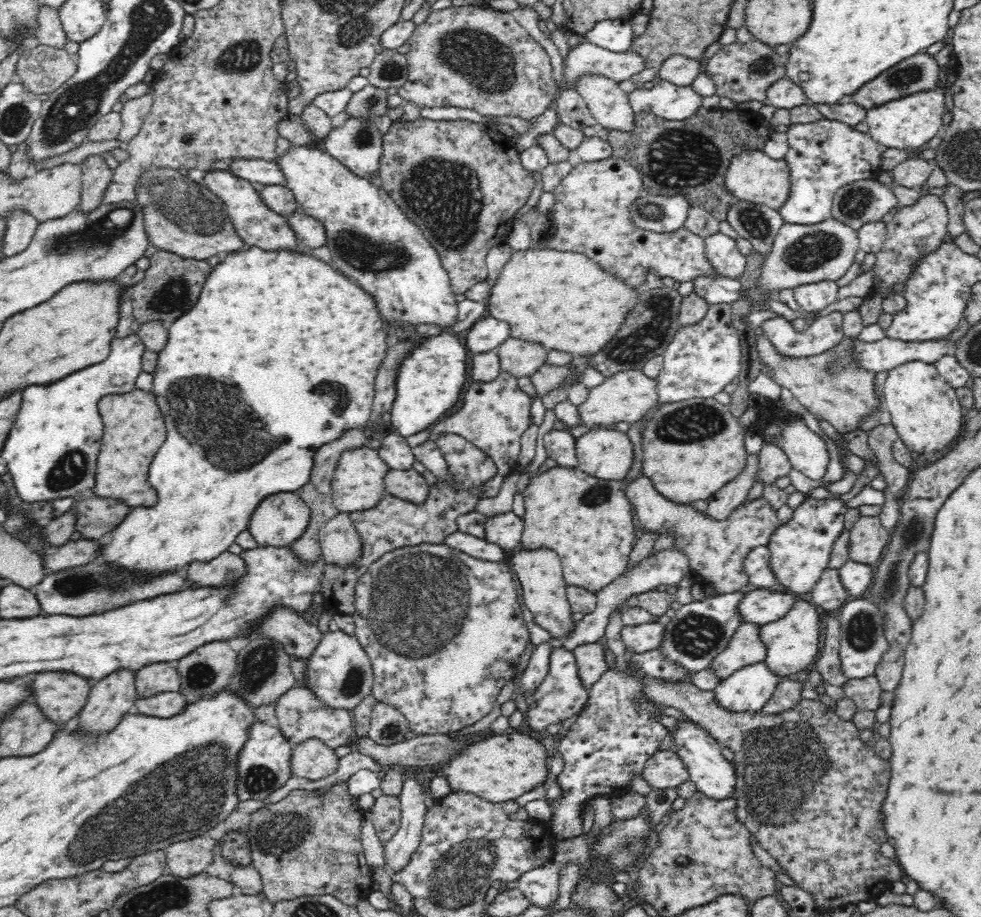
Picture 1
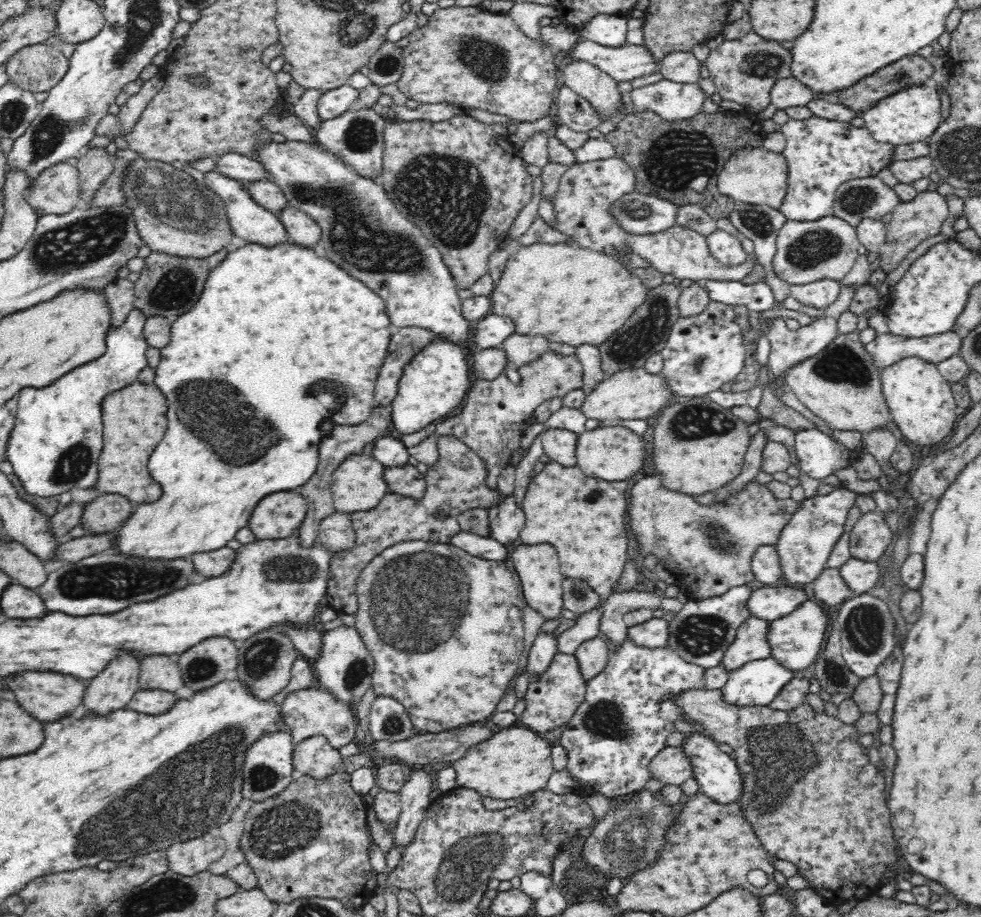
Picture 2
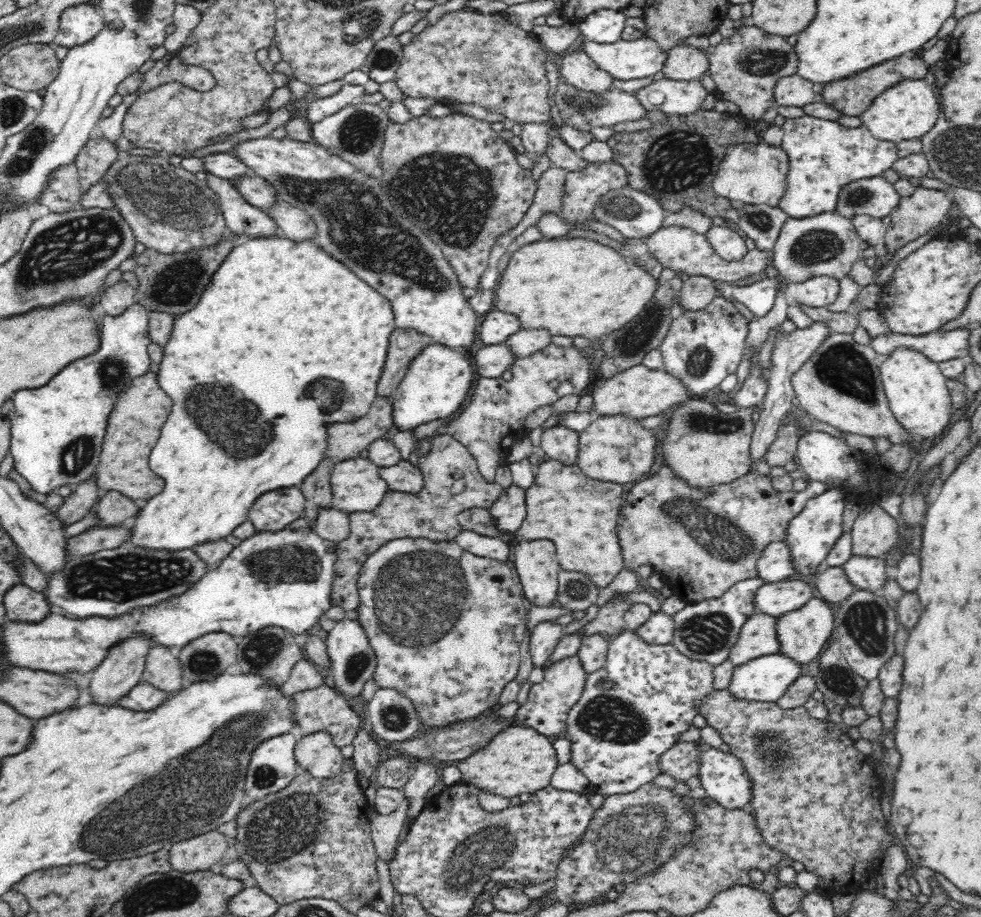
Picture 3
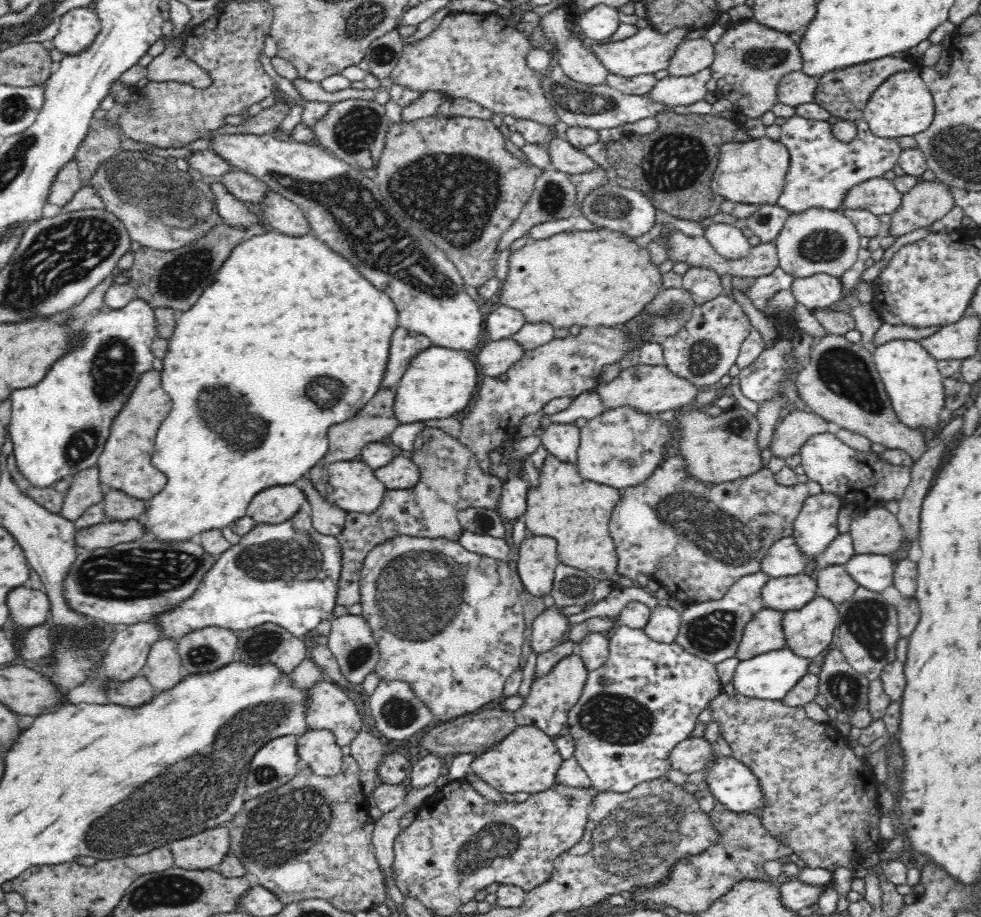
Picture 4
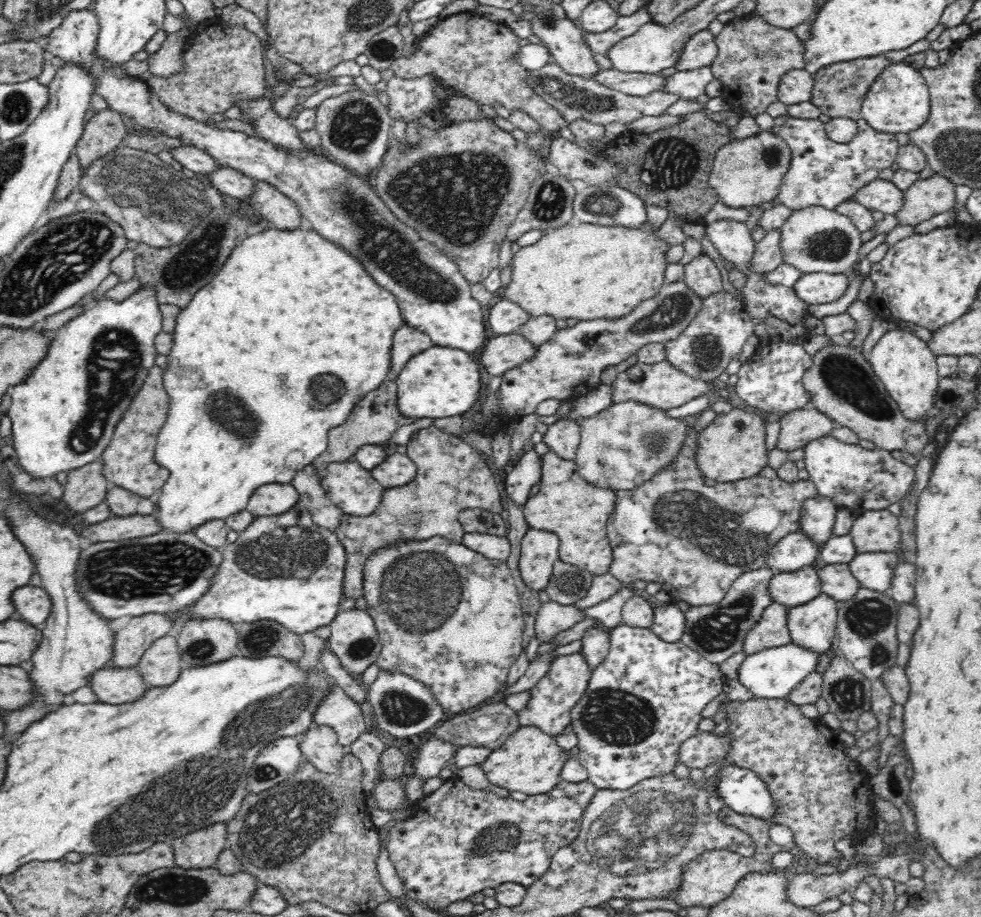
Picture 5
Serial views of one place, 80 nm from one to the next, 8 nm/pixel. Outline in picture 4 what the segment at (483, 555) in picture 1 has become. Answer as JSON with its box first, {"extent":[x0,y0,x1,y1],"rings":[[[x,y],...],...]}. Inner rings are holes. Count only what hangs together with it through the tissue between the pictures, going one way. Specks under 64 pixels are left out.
{"extent":[458,531,510,563],"rings":[[[463,531],[458,538],[459,544],[469,552],[507,563],[510,560],[509,538],[496,538],[487,534],[474,534]]]}

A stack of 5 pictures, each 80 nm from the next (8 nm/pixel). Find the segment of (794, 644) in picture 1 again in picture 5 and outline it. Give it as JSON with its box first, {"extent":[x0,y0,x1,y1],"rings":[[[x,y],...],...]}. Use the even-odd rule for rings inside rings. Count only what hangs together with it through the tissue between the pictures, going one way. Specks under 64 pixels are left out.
{"extent":[786,593,838,654],"rings":[[[824,593],[805,602],[802,606],[798,606],[798,608],[790,608],[786,618],[790,642],[818,654],[825,652],[831,646],[835,646],[837,617],[838,608],[836,600]]]}

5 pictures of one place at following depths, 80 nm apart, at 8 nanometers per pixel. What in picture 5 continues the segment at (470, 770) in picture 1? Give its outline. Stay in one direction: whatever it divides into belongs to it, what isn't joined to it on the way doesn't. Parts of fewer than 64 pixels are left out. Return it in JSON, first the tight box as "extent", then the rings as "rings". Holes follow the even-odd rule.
{"extent":[476,726,568,795],"rings":[[[527,726],[518,727],[498,750],[491,751],[484,762],[476,765],[481,767],[491,784],[506,788],[511,793],[536,795],[550,792],[561,781],[560,770],[566,760],[568,753],[558,746],[555,736],[536,726]]]}

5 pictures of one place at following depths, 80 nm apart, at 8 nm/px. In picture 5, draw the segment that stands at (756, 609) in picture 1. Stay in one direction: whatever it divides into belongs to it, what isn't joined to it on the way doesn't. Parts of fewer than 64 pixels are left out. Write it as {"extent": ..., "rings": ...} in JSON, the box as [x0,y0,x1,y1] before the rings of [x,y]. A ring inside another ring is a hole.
{"extent":[768,565,822,609],"rings":[[[811,565],[798,572],[775,574],[768,589],[772,602],[783,604],[788,609],[798,608],[822,593],[820,578]]]}

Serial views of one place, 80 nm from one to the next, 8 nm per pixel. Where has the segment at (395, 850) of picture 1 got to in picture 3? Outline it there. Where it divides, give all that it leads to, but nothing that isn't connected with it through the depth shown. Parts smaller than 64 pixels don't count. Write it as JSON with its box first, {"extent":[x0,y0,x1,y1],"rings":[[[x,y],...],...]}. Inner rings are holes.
{"extent":[402,762,441,831],"rings":[[[426,762],[413,770],[410,780],[403,786],[402,792],[408,801],[405,822],[408,831],[416,822],[417,816],[424,810],[428,802],[426,794],[436,786],[440,776],[441,769],[438,769],[436,764]]]}

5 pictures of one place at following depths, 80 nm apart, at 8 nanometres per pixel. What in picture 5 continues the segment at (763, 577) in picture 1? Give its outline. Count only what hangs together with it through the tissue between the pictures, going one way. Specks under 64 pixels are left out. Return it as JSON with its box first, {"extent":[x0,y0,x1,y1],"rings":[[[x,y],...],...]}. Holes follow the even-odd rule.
{"extent":[766,531,819,574],"rings":[[[796,531],[781,538],[766,558],[766,568],[775,574],[798,572],[817,561],[819,548],[804,533]]]}

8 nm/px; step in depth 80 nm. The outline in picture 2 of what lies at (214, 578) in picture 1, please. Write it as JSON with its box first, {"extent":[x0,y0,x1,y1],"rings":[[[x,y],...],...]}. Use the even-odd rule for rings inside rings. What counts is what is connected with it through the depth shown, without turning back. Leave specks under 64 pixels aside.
{"extent":[191,548,236,580],"rings":[[[232,548],[216,549],[216,552],[208,552],[208,554],[194,554],[191,560],[199,577],[204,580],[210,578],[218,578],[230,572],[230,567],[236,560],[236,552]]]}

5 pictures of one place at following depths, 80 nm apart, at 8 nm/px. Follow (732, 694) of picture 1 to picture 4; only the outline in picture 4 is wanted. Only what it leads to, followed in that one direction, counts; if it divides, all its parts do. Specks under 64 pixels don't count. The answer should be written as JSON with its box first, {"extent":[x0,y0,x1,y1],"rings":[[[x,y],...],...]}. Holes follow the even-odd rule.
{"extent":[732,648,808,700],"rings":[[[786,648],[760,653],[750,660],[738,663],[732,680],[735,693],[748,698],[782,700],[787,692],[805,676],[808,664],[808,659]]]}

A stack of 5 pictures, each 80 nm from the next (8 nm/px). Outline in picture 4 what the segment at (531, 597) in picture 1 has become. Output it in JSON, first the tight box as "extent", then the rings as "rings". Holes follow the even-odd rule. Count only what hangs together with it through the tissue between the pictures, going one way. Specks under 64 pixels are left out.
{"extent":[518,536,558,597],"rings":[[[526,536],[518,549],[518,575],[533,597],[552,596],[558,556],[556,540],[548,536]]]}

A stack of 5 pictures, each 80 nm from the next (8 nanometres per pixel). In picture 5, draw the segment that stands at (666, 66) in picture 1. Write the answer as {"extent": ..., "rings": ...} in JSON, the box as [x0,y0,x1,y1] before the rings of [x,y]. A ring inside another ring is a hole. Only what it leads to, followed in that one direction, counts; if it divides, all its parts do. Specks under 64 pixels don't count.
{"extent":[674,28,717,72],"rings":[[[706,28],[688,39],[674,67],[677,72],[711,67],[717,54],[715,37]]]}

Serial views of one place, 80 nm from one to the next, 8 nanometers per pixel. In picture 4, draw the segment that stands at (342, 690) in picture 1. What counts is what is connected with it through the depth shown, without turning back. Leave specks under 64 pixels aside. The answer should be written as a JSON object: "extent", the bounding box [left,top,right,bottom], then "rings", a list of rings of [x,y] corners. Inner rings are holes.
{"extent":[327,616,379,688],"rings":[[[340,616],[332,621],[332,630],[328,635],[327,647],[338,661],[340,673],[349,683],[349,688],[362,685],[365,678],[374,672],[379,659],[378,645],[370,633],[369,625],[362,616]]]}

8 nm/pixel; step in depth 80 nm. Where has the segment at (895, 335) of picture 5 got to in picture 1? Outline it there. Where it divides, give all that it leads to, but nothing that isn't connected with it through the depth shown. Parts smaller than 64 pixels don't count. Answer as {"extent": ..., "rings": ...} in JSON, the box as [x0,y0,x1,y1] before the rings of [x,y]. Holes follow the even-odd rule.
{"extent":[883,361,963,454],"rings":[[[912,361],[893,368],[883,384],[884,409],[890,414],[890,420],[899,438],[911,451],[918,454],[942,452],[960,437],[963,432],[963,405],[956,394],[956,389],[936,370],[933,364]]]}

